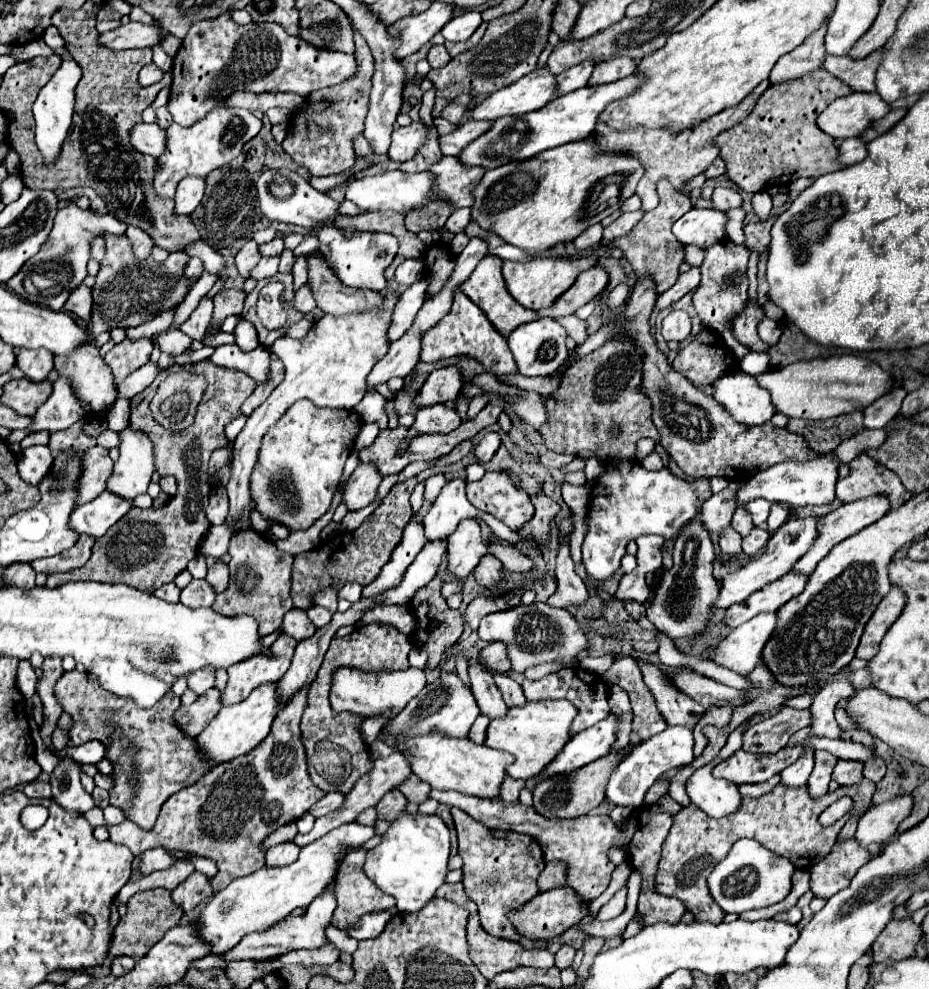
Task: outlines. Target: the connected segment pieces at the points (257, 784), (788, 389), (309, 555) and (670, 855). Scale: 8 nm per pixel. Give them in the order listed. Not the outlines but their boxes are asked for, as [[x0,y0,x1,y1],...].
[[108,684,324,892],[754,354,892,420],[292,476,418,608],[656,780,874,924]]

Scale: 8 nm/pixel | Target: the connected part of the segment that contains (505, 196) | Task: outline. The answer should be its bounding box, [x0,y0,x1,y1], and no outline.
[472,138,644,254]

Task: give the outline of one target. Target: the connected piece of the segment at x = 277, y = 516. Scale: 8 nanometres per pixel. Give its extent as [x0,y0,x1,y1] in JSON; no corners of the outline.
[250,400,362,532]

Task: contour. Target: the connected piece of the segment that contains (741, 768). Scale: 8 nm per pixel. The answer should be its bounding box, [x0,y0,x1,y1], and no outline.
[714,745,804,784]

